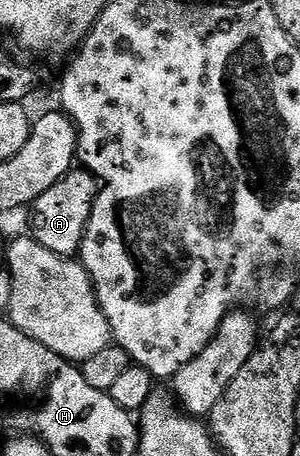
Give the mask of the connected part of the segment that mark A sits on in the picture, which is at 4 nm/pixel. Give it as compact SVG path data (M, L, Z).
M73 170L66 173L46 194L42 194L30 206L32 212L32 229L30 235L46 250L59 256L75 257L80 250L90 214L94 210L96 195L100 192L101 183L87 170Z

